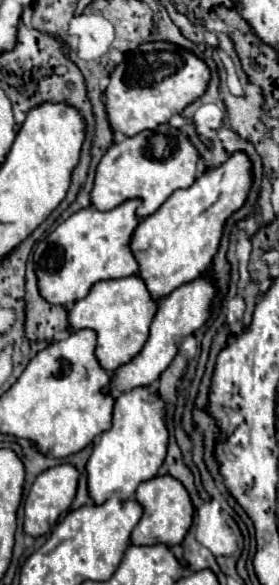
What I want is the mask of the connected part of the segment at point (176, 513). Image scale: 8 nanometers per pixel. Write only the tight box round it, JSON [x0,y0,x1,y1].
[131,475,193,547]

